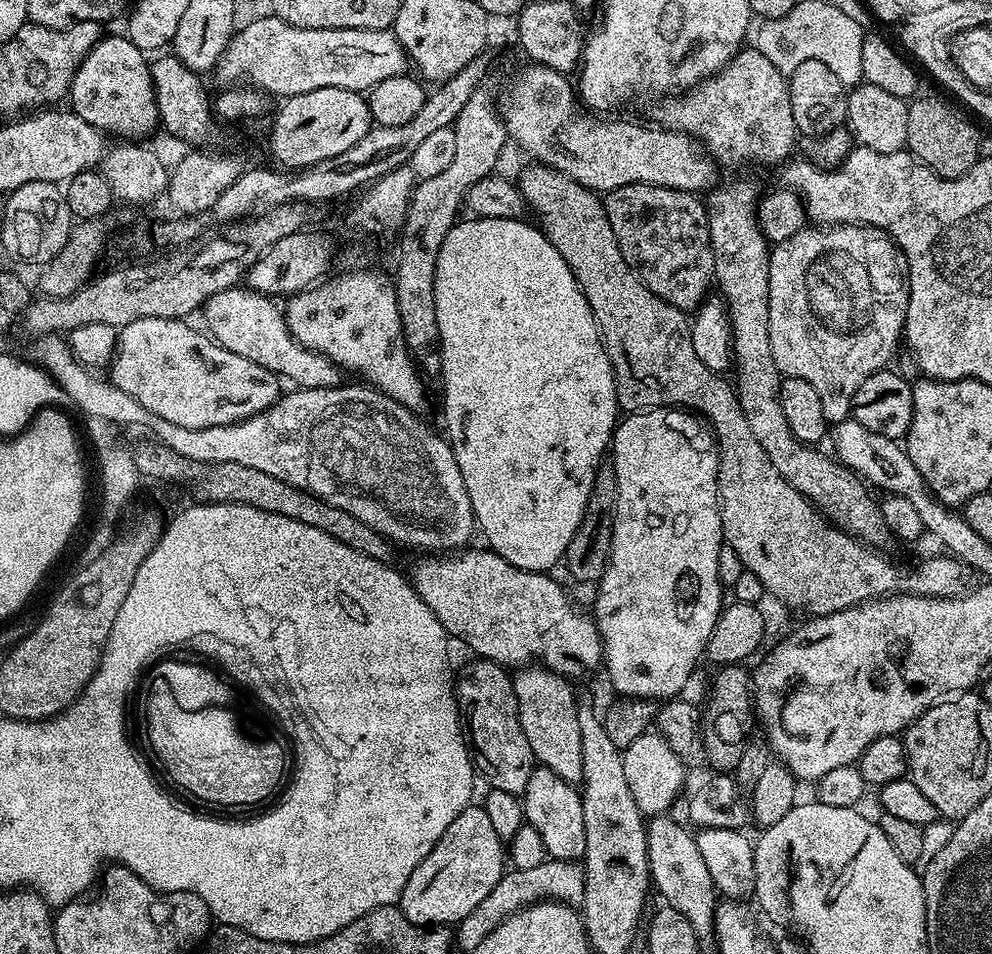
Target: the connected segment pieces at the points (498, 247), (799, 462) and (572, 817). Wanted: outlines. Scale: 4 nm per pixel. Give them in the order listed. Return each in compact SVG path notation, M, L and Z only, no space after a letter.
M467 218L461 219L452 225L450 234L446 234L446 242L442 242L442 250L438 250L438 262L436 263L436 273L434 274L434 314L438 314L438 334L440 335L440 376L444 380L444 428L446 439L454 454L454 462L458 462L458 470L462 470L462 482L466 482L466 494L470 498L470 506L475 523L484 531L487 547L491 551L496 552L502 558L506 558L506 562L510 562L510 566L518 566L527 572L548 572L557 563L563 561L565 552L568 551L570 542L574 538L574 534L578 530L578 526L584 517L586 510L586 502L590 498L590 490L594 486L594 478L599 470L602 461L605 459L606 453L609 451L612 434L616 431L618 423L618 405L616 402L616 379L612 373L610 366L610 358L604 349L604 343L600 337L598 326L594 322L594 314L590 310L590 306L586 302L586 298L582 294L582 290L578 286L578 282L574 278L574 274L570 270L570 266L566 266L566 262L562 258L562 254L558 254L558 250L554 250L552 243L545 238L543 232L535 223L527 224L527 219L507 220L506 218Z
M744 180L741 184L728 184L725 188L716 186L707 193L706 207L708 209L708 229L710 230L710 242L712 243L712 249L714 250L714 258L716 259L716 271L714 273L714 284L718 289L720 287L719 295L724 301L726 309L726 315L728 323L730 325L730 360L734 365L734 372L736 368L736 380L734 379L734 387L736 389L737 396L740 397L740 405L742 406L742 414L746 414L746 422L750 426L750 431L754 433L754 438L758 438L758 442L762 446L762 450L766 450L766 458L770 458L770 462L774 462L774 470L778 470L778 474L782 474L782 478L790 485L794 486L794 490L798 490L805 496L810 503L816 505L817 509L835 527L841 528L842 531L848 532L851 536L855 536L856 539L864 541L865 544L877 549L887 549L888 543L893 543L894 537L891 530L884 525L884 519L880 513L880 505L874 499L872 501L873 493L866 487L865 481L861 480L855 472L845 468L839 460L833 458L831 455L823 456L822 453L816 452L815 447L807 444L800 444L798 438L794 438L794 434L790 430L790 426L786 426L786 414L782 414L782 406L780 405L780 381L782 379L778 366L774 366L774 354L770 354L770 326L768 325L768 253L770 251L770 241L764 237L764 232L760 229L760 221L756 218L756 209L758 207L758 191L751 184L750 181Z
M533 767L530 778L526 782L526 790L522 793L522 803L526 823L534 826L534 830L538 830L538 835L542 837L542 846L546 846L551 859L583 861L586 850L586 821L582 818L582 802L576 784L567 784L565 780L558 778L558 774L554 774L554 770L549 768Z

